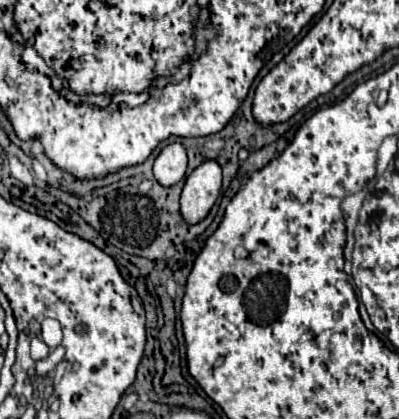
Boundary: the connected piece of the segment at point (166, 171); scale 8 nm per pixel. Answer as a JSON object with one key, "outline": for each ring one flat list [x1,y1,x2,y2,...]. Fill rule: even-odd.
{"outline":[[168,143,154,161,154,177,160,185,170,187,186,173,186,149,180,143]]}

